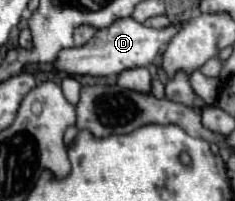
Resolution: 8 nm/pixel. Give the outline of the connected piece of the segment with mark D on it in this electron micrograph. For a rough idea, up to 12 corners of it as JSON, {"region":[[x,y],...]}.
{"region":[[117,18],[53,68],[69,76],[117,76],[151,66],[175,26]]}

